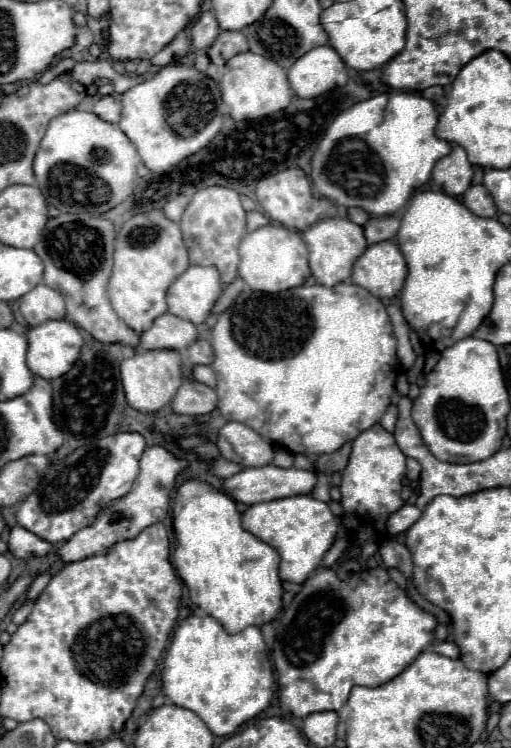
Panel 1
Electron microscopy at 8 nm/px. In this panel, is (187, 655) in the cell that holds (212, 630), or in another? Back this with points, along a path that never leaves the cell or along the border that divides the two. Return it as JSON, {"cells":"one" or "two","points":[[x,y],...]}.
{"cells":"one","points":[[196,653]]}

